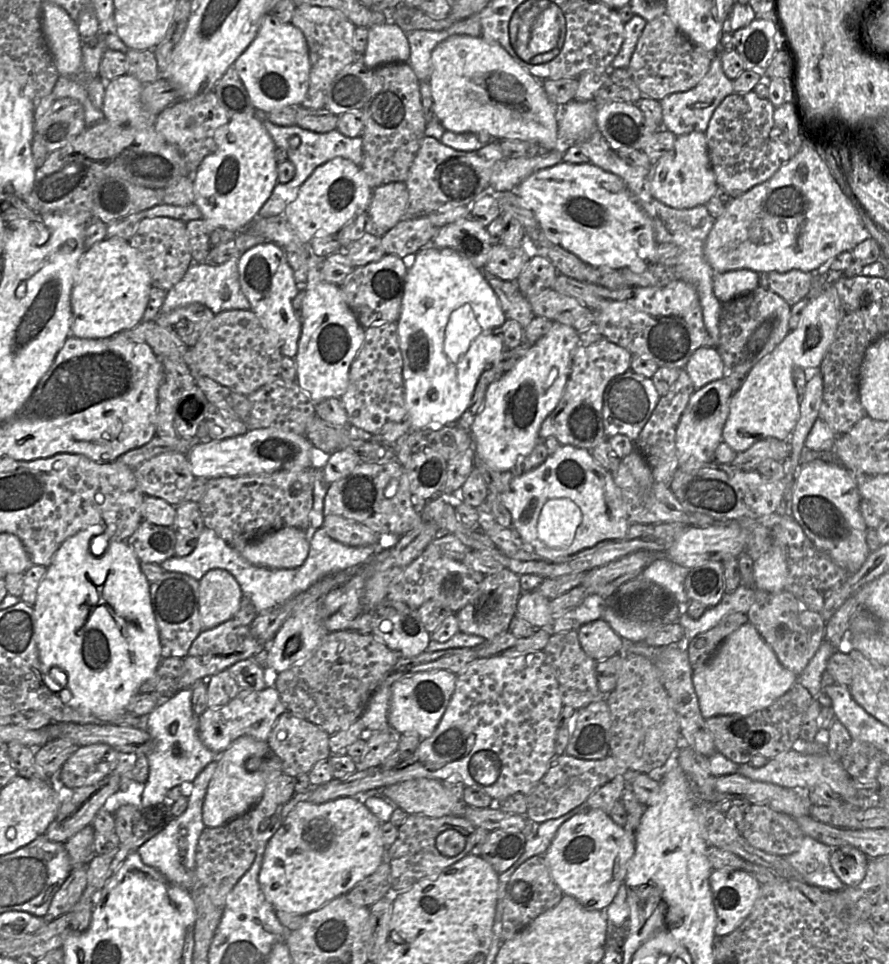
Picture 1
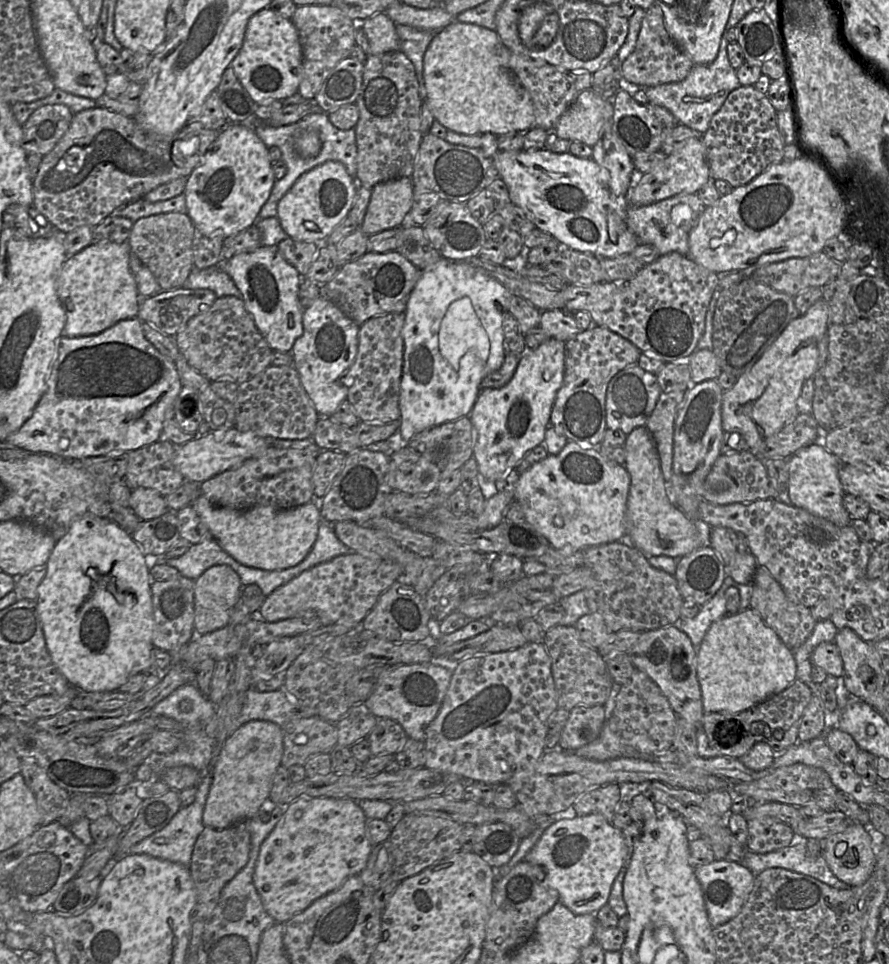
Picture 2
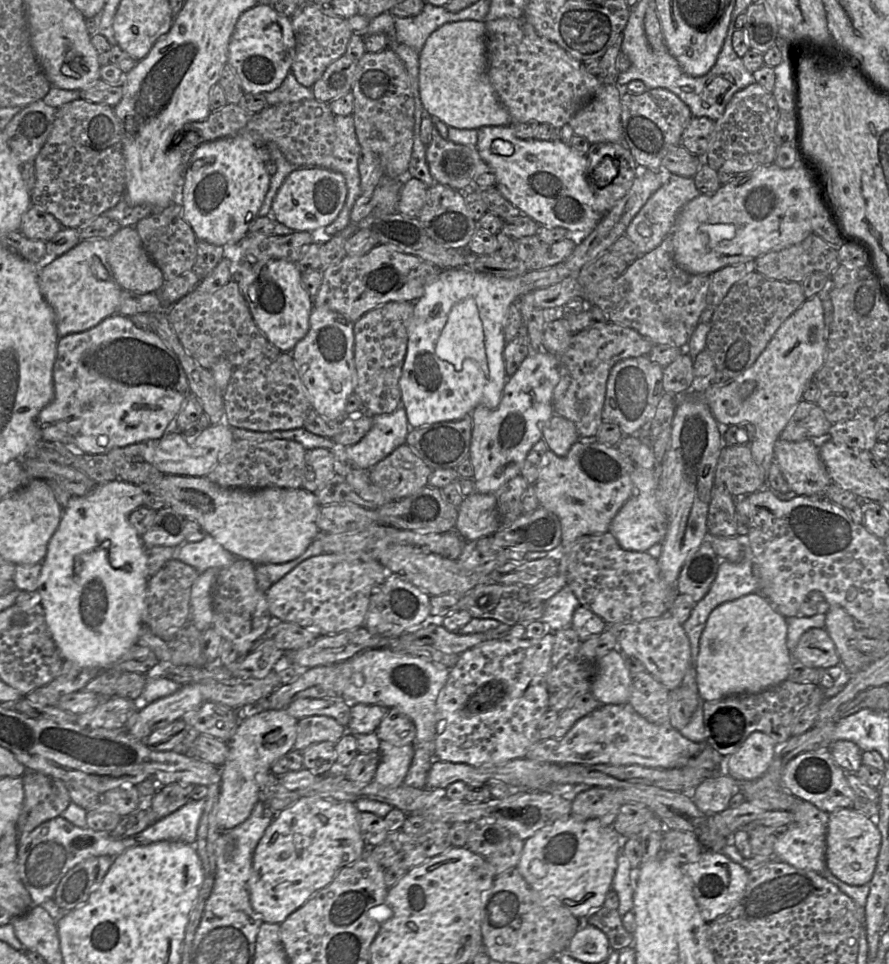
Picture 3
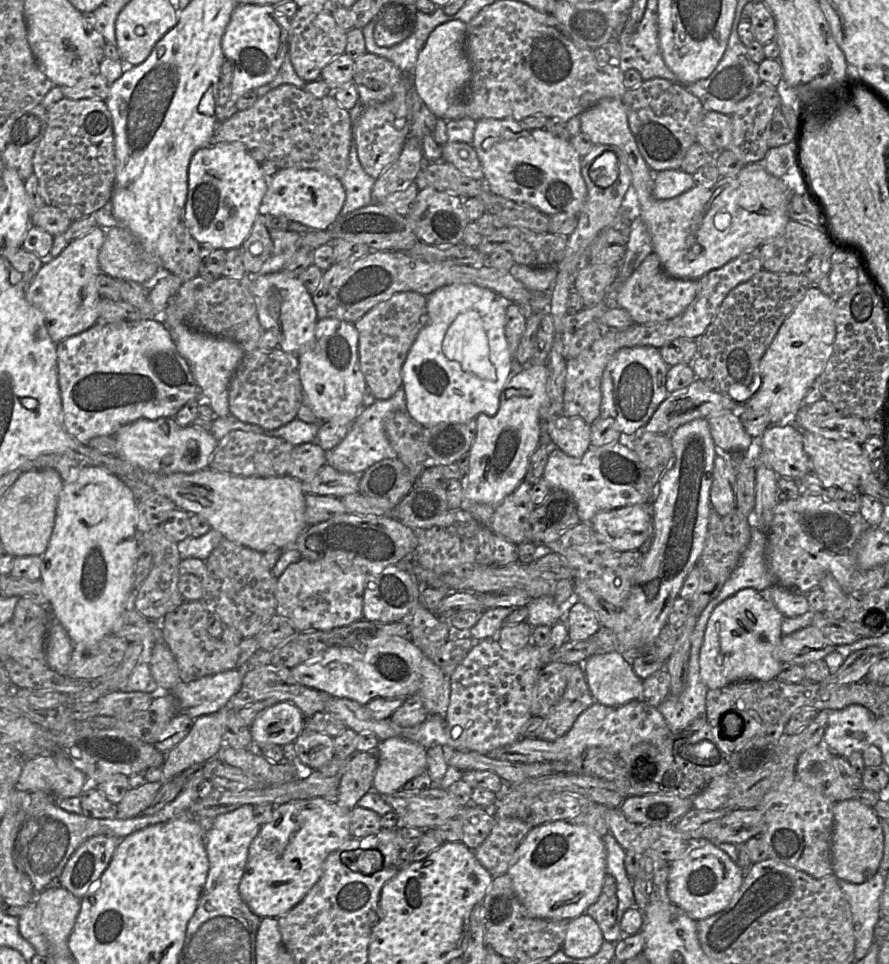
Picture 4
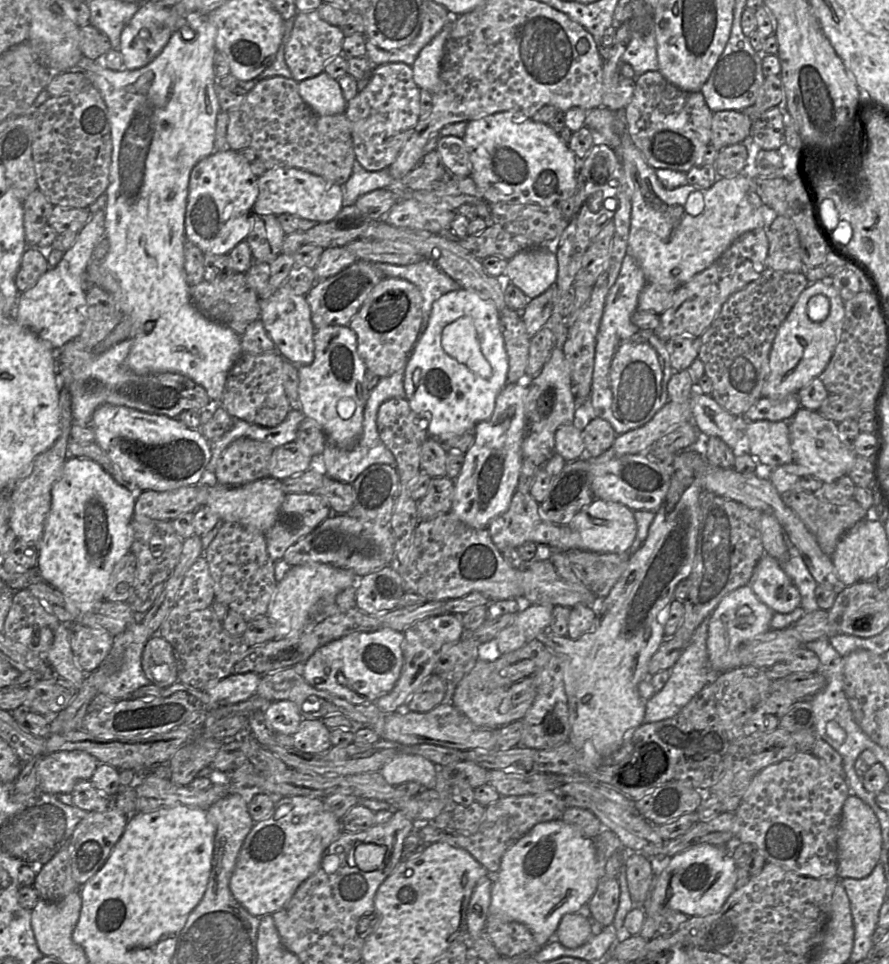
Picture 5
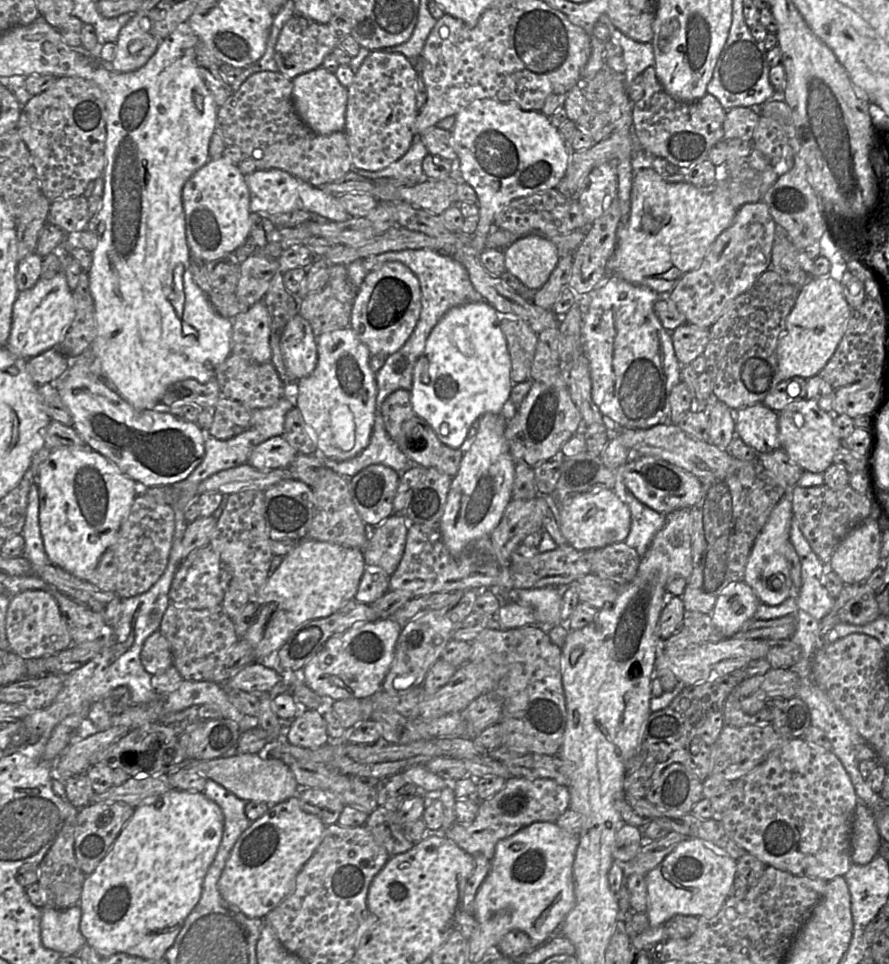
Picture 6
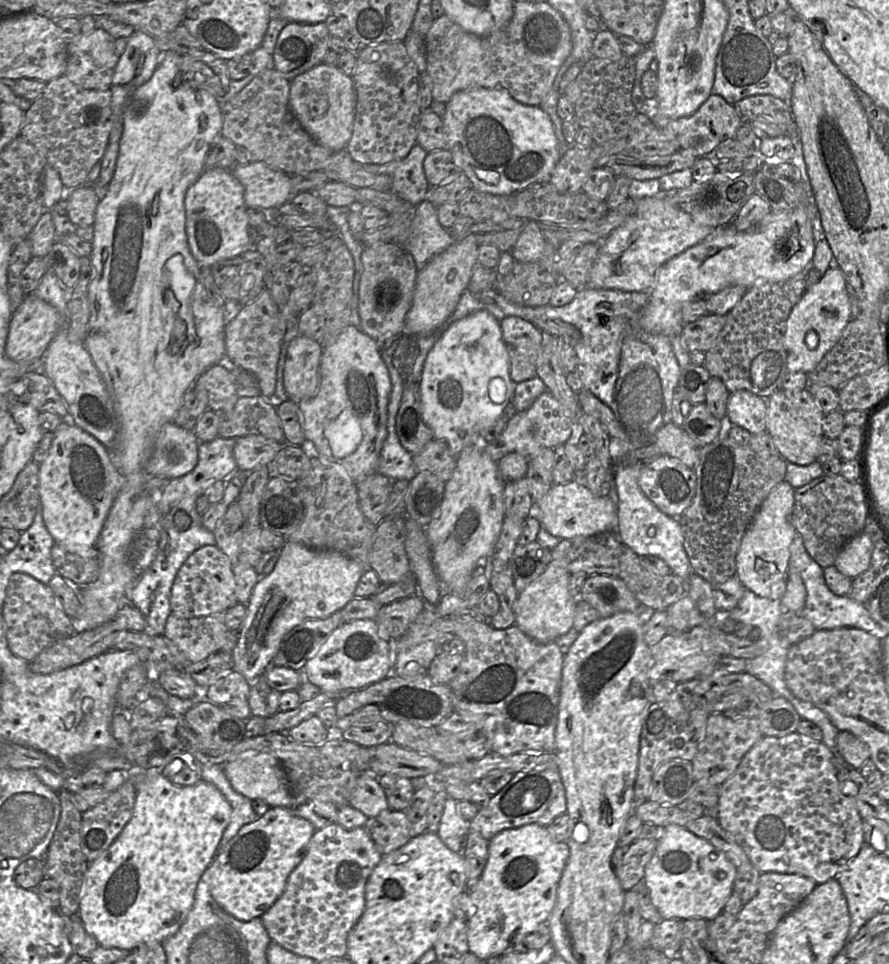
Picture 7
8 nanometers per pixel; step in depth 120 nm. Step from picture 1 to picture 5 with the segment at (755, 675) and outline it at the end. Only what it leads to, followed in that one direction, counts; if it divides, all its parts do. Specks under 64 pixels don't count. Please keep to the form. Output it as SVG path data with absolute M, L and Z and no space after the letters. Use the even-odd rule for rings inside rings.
M749 585L741 586L727 594L711 612L708 623L707 655L712 672L723 673L741 667L740 646L754 637L768 631L774 612L753 592Z

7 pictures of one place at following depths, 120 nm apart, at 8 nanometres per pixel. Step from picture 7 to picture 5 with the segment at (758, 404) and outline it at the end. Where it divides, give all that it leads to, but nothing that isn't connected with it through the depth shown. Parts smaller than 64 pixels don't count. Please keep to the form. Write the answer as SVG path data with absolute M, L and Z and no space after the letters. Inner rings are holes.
M788 421L747 422L749 453L764 467L775 468L794 462Z

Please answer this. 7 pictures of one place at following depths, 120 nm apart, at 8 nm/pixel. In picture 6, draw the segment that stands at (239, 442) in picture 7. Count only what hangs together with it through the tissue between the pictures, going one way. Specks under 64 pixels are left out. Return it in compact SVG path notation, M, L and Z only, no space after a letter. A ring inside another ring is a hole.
M275 436L257 445L247 463L259 471L284 469L289 467L297 454L283 436Z

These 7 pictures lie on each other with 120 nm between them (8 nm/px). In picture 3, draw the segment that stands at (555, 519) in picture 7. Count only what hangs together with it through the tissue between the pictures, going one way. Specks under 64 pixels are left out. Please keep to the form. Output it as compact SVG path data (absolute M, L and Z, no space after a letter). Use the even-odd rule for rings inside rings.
M635 466L632 472L632 495L610 523L611 533L625 550L647 552L653 545L662 543L667 531L667 517L657 499L659 479L654 469Z

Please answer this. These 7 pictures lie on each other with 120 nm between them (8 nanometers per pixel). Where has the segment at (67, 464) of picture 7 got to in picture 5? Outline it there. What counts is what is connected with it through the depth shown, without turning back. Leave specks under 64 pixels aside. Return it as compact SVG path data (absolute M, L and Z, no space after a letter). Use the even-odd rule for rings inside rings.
M74 456L67 457L62 473L52 487L51 507L39 543L37 565L44 581L63 595L74 622L79 614L92 611L105 600L105 592L115 564L130 552L136 493L118 483L97 462Z

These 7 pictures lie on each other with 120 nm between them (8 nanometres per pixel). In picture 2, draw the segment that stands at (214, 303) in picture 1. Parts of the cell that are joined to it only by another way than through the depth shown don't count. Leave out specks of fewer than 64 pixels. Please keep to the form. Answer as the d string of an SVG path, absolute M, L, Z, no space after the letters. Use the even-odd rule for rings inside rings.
M217 266L205 269L193 268L182 287L187 289L209 289L217 298L234 296L242 299L240 290L230 275Z

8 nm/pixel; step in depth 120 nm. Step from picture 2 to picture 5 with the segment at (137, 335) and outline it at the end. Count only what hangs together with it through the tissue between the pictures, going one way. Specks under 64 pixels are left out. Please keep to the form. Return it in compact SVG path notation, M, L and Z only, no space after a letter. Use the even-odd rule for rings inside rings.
M127 338L97 354L93 349L70 341L56 351L57 387L58 391L62 387L69 390L73 423L90 426L94 412L105 404L171 418L177 418L185 410L202 410L209 404L216 404L201 385L185 375L172 372L136 374L131 371L126 365L131 345L131 338Z

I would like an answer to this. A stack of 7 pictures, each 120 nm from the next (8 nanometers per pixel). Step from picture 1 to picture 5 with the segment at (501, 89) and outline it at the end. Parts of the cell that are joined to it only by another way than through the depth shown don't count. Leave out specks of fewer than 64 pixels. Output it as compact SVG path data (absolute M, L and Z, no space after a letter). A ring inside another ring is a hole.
M451 20L418 53L412 67L413 79L420 89L433 93L439 83L446 41L451 31Z

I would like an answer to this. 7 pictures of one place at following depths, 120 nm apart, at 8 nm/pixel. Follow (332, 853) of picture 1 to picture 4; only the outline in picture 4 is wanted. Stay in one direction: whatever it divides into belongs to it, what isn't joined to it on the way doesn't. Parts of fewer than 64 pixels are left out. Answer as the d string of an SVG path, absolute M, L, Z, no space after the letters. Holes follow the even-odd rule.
M322 797L295 800L274 808L271 821L261 826L249 847L247 864L239 884L241 897L257 916L279 918L304 899L319 880L328 854L351 837L348 811L339 806L336 799Z

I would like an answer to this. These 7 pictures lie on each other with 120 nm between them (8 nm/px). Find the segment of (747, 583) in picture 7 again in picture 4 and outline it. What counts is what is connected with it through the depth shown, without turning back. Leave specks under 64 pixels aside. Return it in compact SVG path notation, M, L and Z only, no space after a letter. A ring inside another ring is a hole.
M778 584L771 585L760 591L764 599L784 615L784 617L796 617L810 611L805 594L789 590Z

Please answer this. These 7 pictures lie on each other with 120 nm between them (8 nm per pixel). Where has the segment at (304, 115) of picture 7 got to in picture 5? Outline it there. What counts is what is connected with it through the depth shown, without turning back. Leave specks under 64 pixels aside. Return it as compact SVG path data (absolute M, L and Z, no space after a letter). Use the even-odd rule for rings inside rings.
M324 71L298 82L298 90L304 102L317 114L335 115L346 111L347 101L338 81Z

